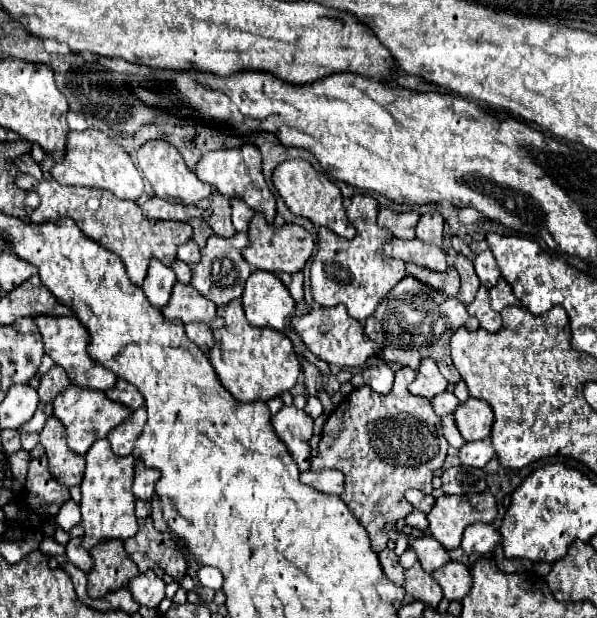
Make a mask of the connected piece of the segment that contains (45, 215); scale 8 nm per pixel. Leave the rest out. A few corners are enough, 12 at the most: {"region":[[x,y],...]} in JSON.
{"region":[[20,173],[40,195],[32,223],[70,217],[120,255],[142,285],[150,259],[172,265],[192,237],[182,221],[152,221],[134,201]]}

